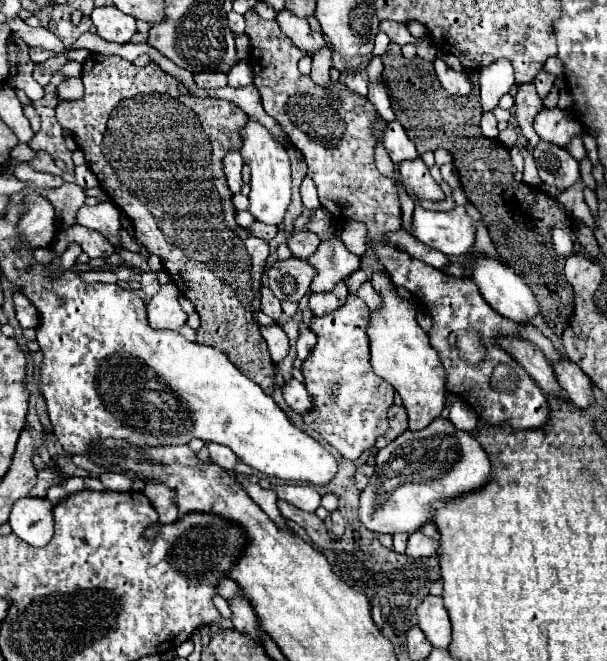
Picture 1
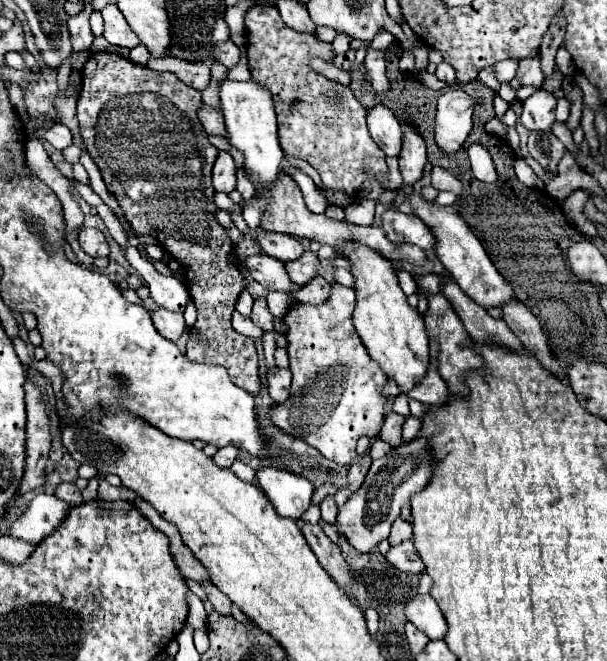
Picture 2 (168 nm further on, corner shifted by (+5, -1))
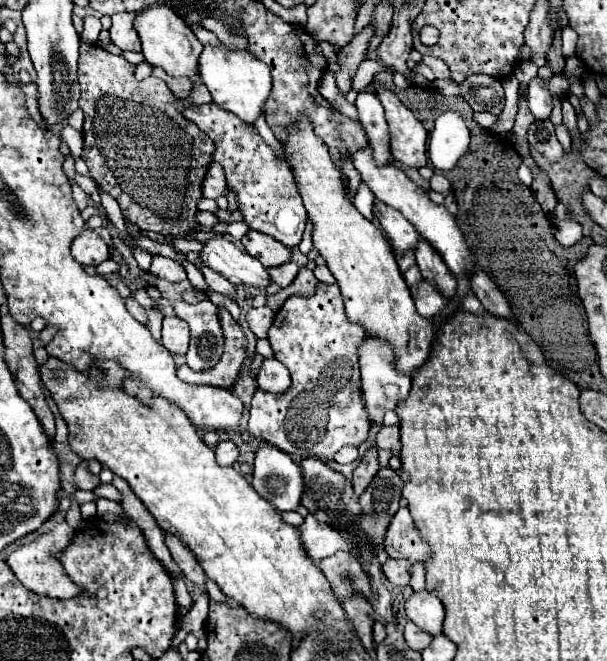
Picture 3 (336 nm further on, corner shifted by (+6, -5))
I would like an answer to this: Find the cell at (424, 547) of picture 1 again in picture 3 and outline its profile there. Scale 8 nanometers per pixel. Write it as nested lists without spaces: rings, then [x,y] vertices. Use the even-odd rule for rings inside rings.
[[[388,558],[382,564],[386,578],[398,586],[406,586],[410,582],[410,562],[406,558]]]

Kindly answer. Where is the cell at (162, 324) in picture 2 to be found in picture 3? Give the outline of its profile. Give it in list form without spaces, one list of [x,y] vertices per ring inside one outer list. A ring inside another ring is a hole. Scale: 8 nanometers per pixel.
[[[166,316],[162,322],[162,346],[172,354],[184,354],[190,342],[188,324],[176,316]]]

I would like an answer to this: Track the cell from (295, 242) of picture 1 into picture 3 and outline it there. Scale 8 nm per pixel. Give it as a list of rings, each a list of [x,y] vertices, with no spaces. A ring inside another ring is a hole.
[[[250,230],[246,232],[246,236],[242,238],[242,244],[246,248],[246,252],[254,258],[258,258],[262,264],[270,266],[280,266],[292,260],[292,250],[286,248],[284,244],[280,244],[278,240],[274,240],[268,234]]]

